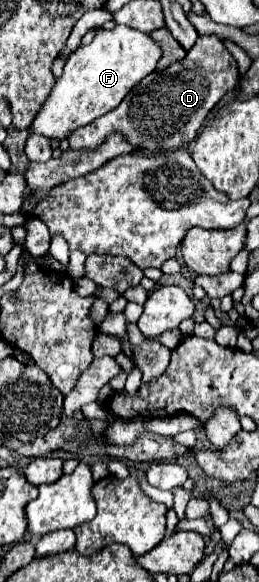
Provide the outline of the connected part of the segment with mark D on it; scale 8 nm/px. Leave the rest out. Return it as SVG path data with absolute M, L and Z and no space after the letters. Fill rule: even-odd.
M199 36L195 46L187 52L187 56L167 70L155 70L151 76L143 78L133 90L127 92L127 98L95 122L81 126L71 134L71 148L75 150L95 150L103 144L111 134L123 134L123 138L135 146L165 146L165 150L179 150L187 148L191 140L197 136L203 120L207 118L209 110L223 98L227 90L237 84L239 70L237 60L231 52L223 46L219 36Z

